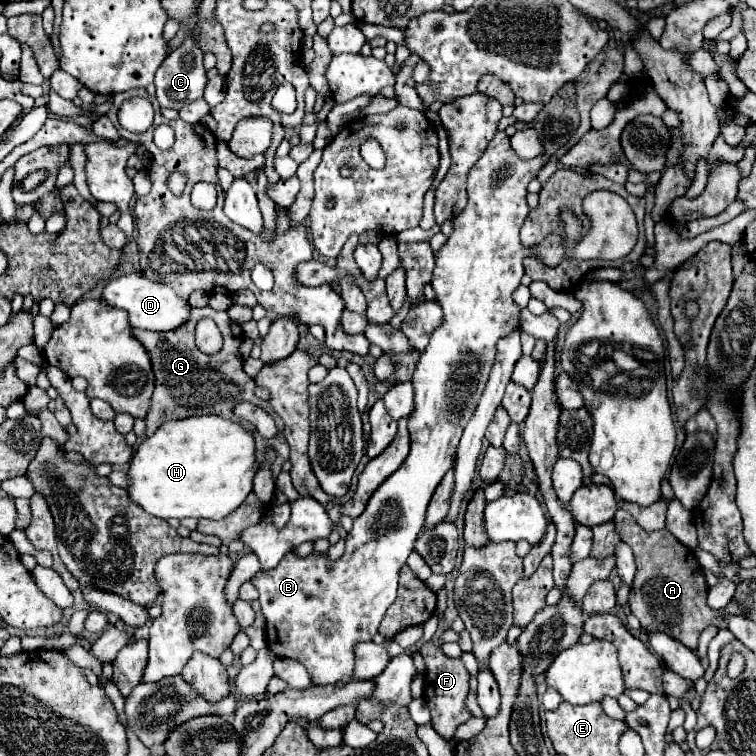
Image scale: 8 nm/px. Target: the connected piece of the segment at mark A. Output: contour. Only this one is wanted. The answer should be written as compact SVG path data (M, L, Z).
M616 511L616 531L620 533L622 541L628 543L636 557L636 577L634 585L630 589L630 611L636 615L642 623L642 629L646 633L650 631L666 631L668 635L676 637L680 643L684 643L688 649L696 649L698 637L704 627L708 625L720 625L724 627L722 615L746 615L742 607L726 605L722 611L714 611L706 605L706 581L700 563L692 555L692 549L676 541L672 533L666 529L660 531L644 531L626 511Z

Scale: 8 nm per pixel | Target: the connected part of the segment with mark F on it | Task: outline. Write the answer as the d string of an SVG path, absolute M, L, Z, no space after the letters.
M432 641L424 643L420 649L424 663L426 663L426 687L424 687L424 697L426 697L426 705L432 711L432 727L438 735L452 739L454 731L458 725L466 723L468 719L472 719L472 713L466 707L466 697L468 697L468 679L470 673L466 671L464 663L460 659L448 657L440 645L436 645Z

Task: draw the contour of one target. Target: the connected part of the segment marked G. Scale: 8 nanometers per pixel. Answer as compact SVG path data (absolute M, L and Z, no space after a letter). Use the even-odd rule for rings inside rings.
M210 305L190 307L190 319L178 329L166 333L132 329L132 333L148 351L156 377L150 411L146 415L146 435L152 435L168 419L186 419L192 415L220 415L224 419L232 419L232 407L240 401L250 401L270 411L270 407L254 395L256 385L242 369L242 329L228 317L226 311L216 311ZM200 317L212 317L222 333L224 345L214 355L202 353L194 343L194 327Z

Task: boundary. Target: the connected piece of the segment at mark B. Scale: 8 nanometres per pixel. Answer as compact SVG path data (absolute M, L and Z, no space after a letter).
M496 133L494 139L490 141L488 149L482 153L482 157L476 161L476 165L470 169L468 173L468 205L462 209L462 213L454 219L454 231L452 235L448 237L446 245L442 245L436 253L434 253L434 259L436 259L436 267L434 267L434 275L432 275L432 287L434 287L434 293L436 293L436 301L438 305L442 307L444 311L444 319L442 319L442 325L436 327L436 331L432 333L430 337L430 343L428 347L424 349L424 353L420 355L420 361L416 365L416 371L414 371L414 377L412 377L412 385L414 385L414 391L416 391L416 397L414 397L414 413L408 421L408 429L410 429L410 455L406 457L406 461L400 465L400 469L396 473L392 473L388 479L384 479L378 489L370 495L368 503L366 503L366 509L360 517L354 519L354 527L352 531L346 535L346 549L344 549L344 555L336 561L330 561L326 553L310 553L308 557L298 557L294 551L292 553L286 553L284 559L274 567L274 569L268 569L268 571L258 571L250 581L252 585L258 589L260 593L260 605L262 605L262 613L266 617L266 643L268 643L268 649L274 651L276 655L280 657L290 657L290 659L296 659L300 661L308 673L310 673L310 679L312 679L312 685L334 685L336 681L350 681L352 679L352 669L354 669L354 647L362 641L372 641L372 637L378 633L378 625L386 613L386 609L394 603L394 599L397 597L398 591L398 571L400 567L406 563L408 555L414 551L414 541L420 533L420 529L424 527L424 517L426 517L426 507L428 507L428 501L436 489L436 485L442 481L444 473L452 467L452 455L458 447L458 441L460 441L460 433L464 431L464 425L468 423L468 419L472 417L472 409L476 409L476 401L480 399L480 393L484 391L484 381L488 381L488 373L492 369L492 361L494 361L494 355L496 355L496 341L504 335L508 335L512 329L518 327L518 313L520 313L520 307L516 305L516 301L512 299L512 293L514 289L520 285L520 279L524 275L524 257L528 257L528 249L522 245L518 233L520 233L520 227L524 223L524 219L528 217L528 203L526 203L526 187L528 183L536 177L536 173L544 167L544 159L542 157L536 157L536 159L530 159L530 161L522 161L514 155L512 147L510 147L510 139L506 133Z

